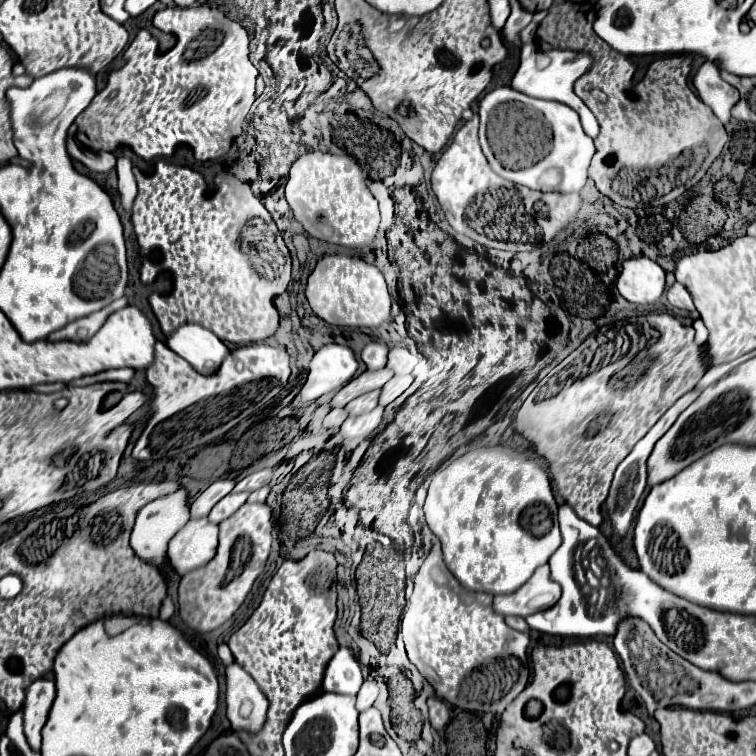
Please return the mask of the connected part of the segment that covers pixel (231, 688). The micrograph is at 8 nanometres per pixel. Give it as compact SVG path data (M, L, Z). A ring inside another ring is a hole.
M236 663L226 667L226 705L234 729L258 733L264 727L268 699L256 681Z

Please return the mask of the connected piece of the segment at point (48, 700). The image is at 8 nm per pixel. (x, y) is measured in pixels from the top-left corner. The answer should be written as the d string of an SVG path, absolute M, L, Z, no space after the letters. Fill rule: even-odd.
M38 679L26 689L26 699L22 705L24 735L32 751L40 751L40 731L46 723L54 695L56 695L56 689L54 689L54 681L50 679Z

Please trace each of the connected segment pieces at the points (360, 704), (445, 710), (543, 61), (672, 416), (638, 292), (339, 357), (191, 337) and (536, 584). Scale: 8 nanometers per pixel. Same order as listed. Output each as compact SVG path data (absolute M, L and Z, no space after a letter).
M364 681L364 683L362 683L362 687L360 687L360 691L358 691L358 701L356 701L356 709L360 709L360 711L362 711L362 709L370 707L370 705L374 703L376 695L378 695L378 689L376 689L376 685L372 685L372 683Z
M430 697L428 699L428 707L430 707L430 723L434 729L444 729L450 723L450 705L438 697Z
M530 42L522 47L519 52L519 67L512 79L512 87L530 95L530 97L540 97L540 99L552 99L552 101L560 101L568 107L572 107L580 119L582 119L582 127L586 131L588 137L596 137L600 133L600 125L598 119L594 117L594 113L584 105L584 101L574 93L574 83L580 79L582 75L578 75L578 71L572 71L572 59L562 59L562 49L550 49L550 51L540 51L536 42Z
M692 389L692 391L688 391L686 395L682 395L682 397L662 415L662 419L636 443L636 447L630 451L630 455L618 465L618 469L616 469L616 473L614 473L612 487L610 487L610 495L608 495L608 499L606 499L606 509L608 509L608 517L610 517L610 521L612 521L612 527L614 527L614 531L616 531L620 537L626 535L626 531L628 531L628 527L630 527L630 523L632 523L632 513L634 513L634 509L636 509L636 505L638 505L638 499L642 497L642 493L644 493L644 489L646 489L646 459L648 459L648 455L652 453L654 443L670 429L670 425L676 421L676 417L678 417L682 411L684 411L692 401L698 399L698 395L700 395L698 389Z
M644 255L626 259L616 277L616 289L630 303L656 303L666 289L664 269Z
M322 345L308 365L308 377L298 397L302 405L312 403L324 393L338 391L350 379L356 377L358 361L350 347L344 345Z
M182 323L166 335L164 343L202 375L214 373L228 353L228 347L198 323Z
M542 565L518 591L508 595L496 595L494 611L502 615L528 617L536 611L548 609L554 603L558 603L560 595L562 587L550 579L550 567Z

